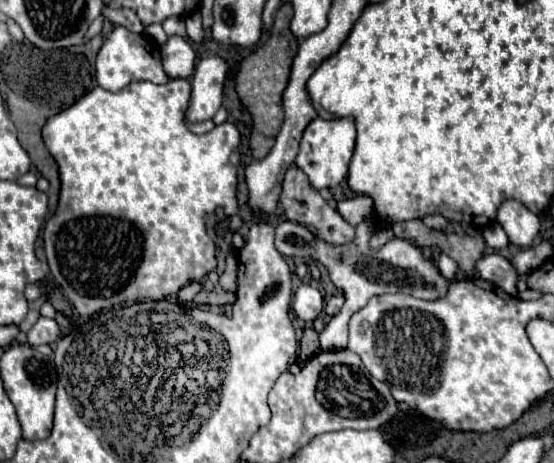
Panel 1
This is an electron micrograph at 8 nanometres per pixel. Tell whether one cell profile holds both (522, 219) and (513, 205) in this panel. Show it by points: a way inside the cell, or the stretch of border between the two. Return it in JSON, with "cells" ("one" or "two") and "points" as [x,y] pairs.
{"cells":"one","points":[[525,215]]}

